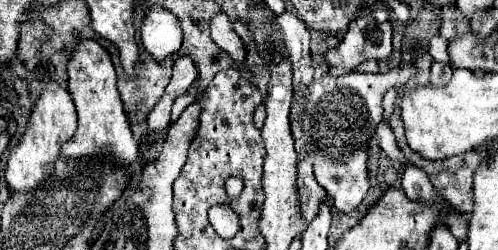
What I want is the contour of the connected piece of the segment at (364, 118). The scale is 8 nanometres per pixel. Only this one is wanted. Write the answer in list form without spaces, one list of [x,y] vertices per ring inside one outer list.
[[[402,65],[378,75],[324,75],[320,79],[314,79],[310,85],[300,85],[296,95],[302,95],[302,99],[308,101],[302,115],[290,121],[292,135],[296,141],[296,155],[298,159],[312,155],[314,179],[326,189],[328,197],[332,199],[332,205],[338,211],[350,213],[366,197],[370,187],[368,143],[376,135],[376,125],[384,121],[382,97],[390,87],[402,89],[402,85],[414,75],[418,75],[416,65]]]

